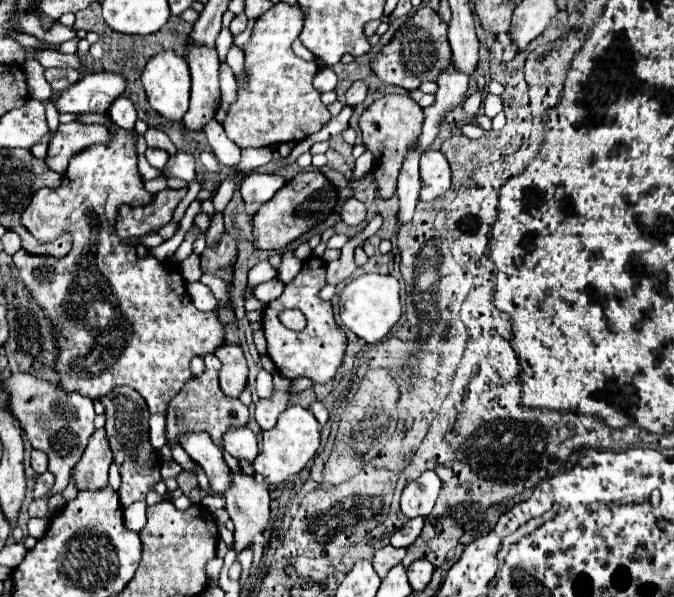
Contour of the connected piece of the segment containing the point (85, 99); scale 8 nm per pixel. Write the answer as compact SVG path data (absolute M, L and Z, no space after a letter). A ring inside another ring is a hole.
M117 73L85 75L59 95L55 107L59 113L105 113L111 101L123 95L125 85L125 77Z

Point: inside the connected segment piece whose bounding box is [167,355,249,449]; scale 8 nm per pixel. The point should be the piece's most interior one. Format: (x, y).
(200, 406)

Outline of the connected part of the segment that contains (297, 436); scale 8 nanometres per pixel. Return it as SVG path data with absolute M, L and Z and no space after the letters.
M291 405L285 409L283 415L279 415L279 421L271 431L263 431L263 449L253 461L255 473L263 475L267 483L279 485L287 477L299 473L307 465L307 461L315 457L319 443L321 443L321 425L313 417L313 413L309 409L303 409L301 405Z

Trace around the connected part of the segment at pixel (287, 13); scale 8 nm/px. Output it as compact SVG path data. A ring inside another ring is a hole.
M287 3L273 5L257 19L253 35L243 47L247 81L239 83L237 101L229 107L223 121L227 137L241 149L269 147L289 141L299 143L329 121L331 115L321 103L321 91L313 87L313 77L319 71L317 63L303 61L291 51L291 41L299 37L301 29L301 7L289 7Z

